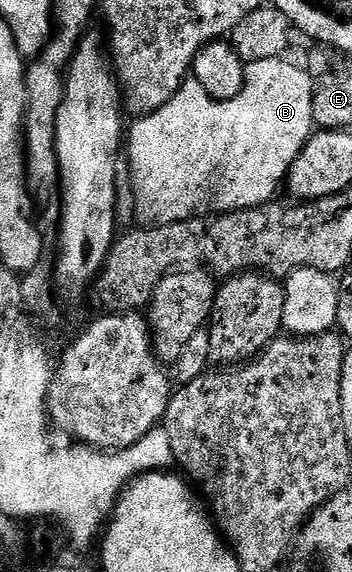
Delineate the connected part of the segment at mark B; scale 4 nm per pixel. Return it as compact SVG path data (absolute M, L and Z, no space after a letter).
M285 58L269 59L268 61L256 61L246 64L246 76L242 91L236 97L232 97L223 103L213 104L210 95L193 77L187 78L181 89L160 109L156 109L151 115L135 118L134 124L128 127L128 151L130 147L130 179L134 182L134 207L138 215L146 225L161 225L164 223L179 223L182 219L201 216L203 213L225 213L228 211L243 211L249 207L259 207L271 202L278 191L278 186L283 186L284 180L290 174L290 167L294 158L304 149L304 145L310 140L310 136L316 130L314 114L312 113L312 93L314 92L314 80L309 70L297 67L294 63L286 63Z

